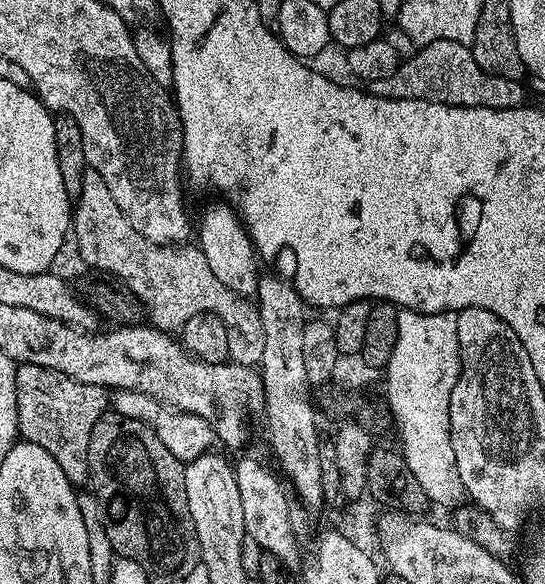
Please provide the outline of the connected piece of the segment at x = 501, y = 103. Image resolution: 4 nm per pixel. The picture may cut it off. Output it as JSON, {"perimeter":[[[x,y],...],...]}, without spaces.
{"perimeter":[[[437,40],[421,45],[414,56],[399,63],[398,68],[388,78],[369,81],[368,88],[375,96],[396,98],[397,100],[429,100],[431,103],[452,105],[455,108],[514,109],[525,103],[524,84],[519,80],[490,75],[480,69],[471,47],[451,40]]]}

